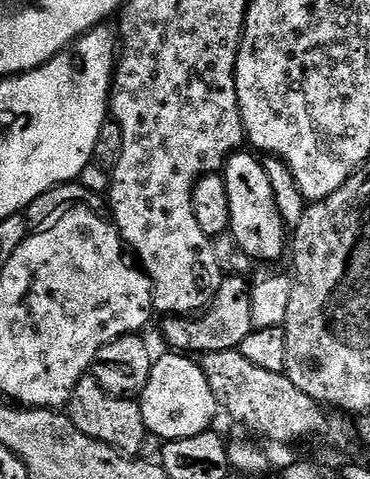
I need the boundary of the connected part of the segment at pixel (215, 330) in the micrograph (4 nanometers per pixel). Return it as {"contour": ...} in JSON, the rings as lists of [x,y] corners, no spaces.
{"contour":[[[242,276],[223,277],[218,294],[205,312],[197,316],[166,316],[162,321],[162,334],[167,347],[178,352],[194,352],[199,355],[208,352],[224,352],[241,347],[243,340],[255,329],[252,324],[251,283]]]}

